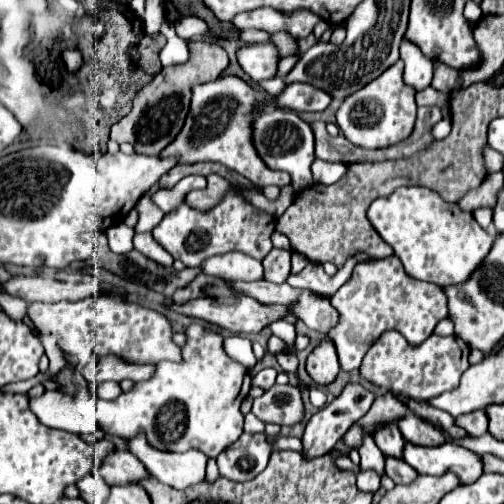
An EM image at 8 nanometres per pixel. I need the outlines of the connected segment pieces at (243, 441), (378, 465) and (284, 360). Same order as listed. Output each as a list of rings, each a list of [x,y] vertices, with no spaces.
[[[243,434],[237,444],[231,444],[221,456],[217,456],[219,474],[233,480],[253,480],[261,470],[265,470],[273,446],[267,442],[265,434]]]
[[[365,436],[365,444],[361,444],[361,448],[357,448],[359,456],[361,456],[361,468],[371,468],[379,474],[383,474],[383,462],[385,462],[385,456],[383,452],[377,448],[377,444],[373,444],[371,436]]]
[[[279,354],[277,360],[279,360],[279,364],[281,364],[281,368],[283,368],[285,372],[291,372],[291,374],[297,377],[300,388],[307,388],[306,385],[302,384],[297,374],[297,356],[295,356],[295,354]]]

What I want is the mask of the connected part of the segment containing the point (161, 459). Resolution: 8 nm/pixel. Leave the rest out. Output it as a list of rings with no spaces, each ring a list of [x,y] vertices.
[[[143,432],[127,438],[127,446],[129,452],[133,452],[141,460],[145,470],[167,486],[183,490],[203,480],[207,456],[199,450],[189,450],[183,454],[161,452],[145,440]]]

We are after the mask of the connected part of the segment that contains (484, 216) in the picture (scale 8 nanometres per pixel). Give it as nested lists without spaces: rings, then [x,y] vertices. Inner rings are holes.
[[[475,208],[473,210],[473,216],[475,216],[475,220],[479,222],[479,226],[481,228],[489,228],[491,226],[491,222],[493,222],[493,214],[491,214],[491,208]]]

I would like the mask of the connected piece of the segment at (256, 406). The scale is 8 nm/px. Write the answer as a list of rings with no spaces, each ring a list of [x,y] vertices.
[[[275,384],[273,388],[267,388],[263,396],[253,400],[251,412],[261,420],[261,422],[273,422],[279,426],[293,426],[303,422],[303,402],[299,388],[293,384],[279,386]]]

